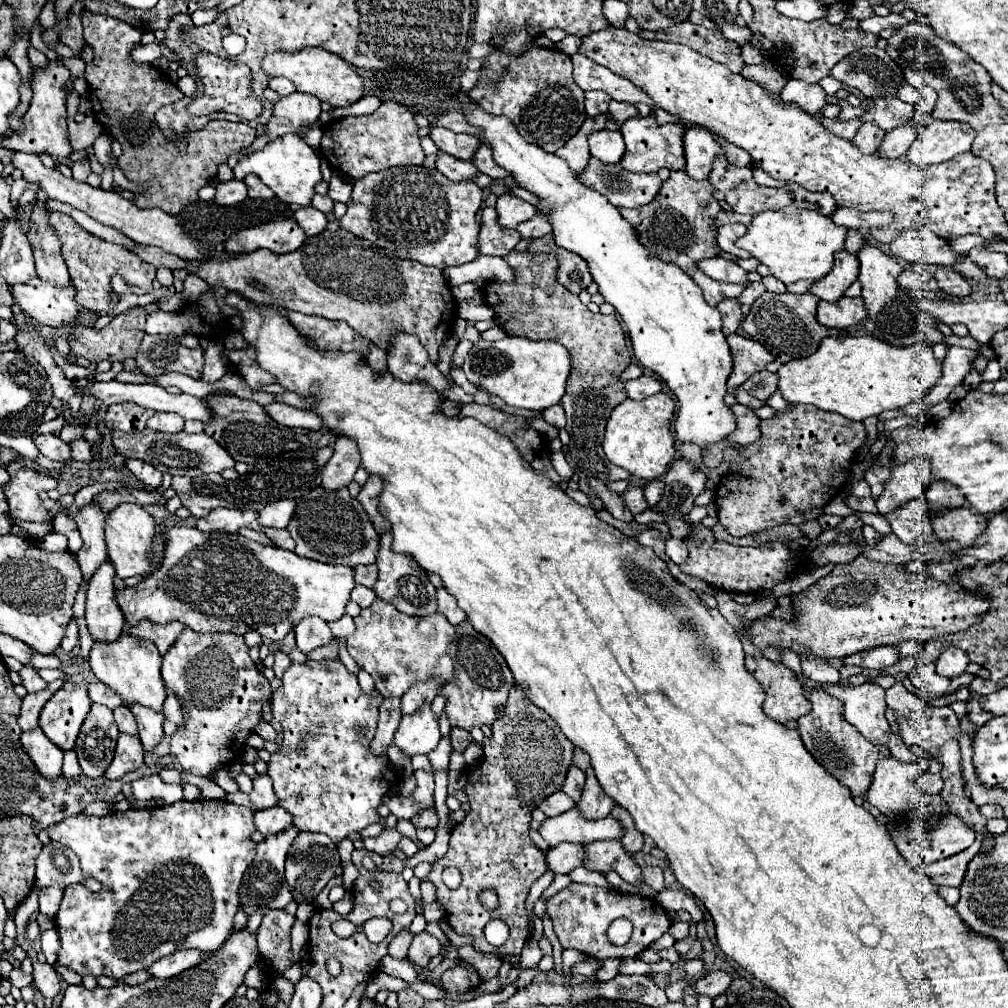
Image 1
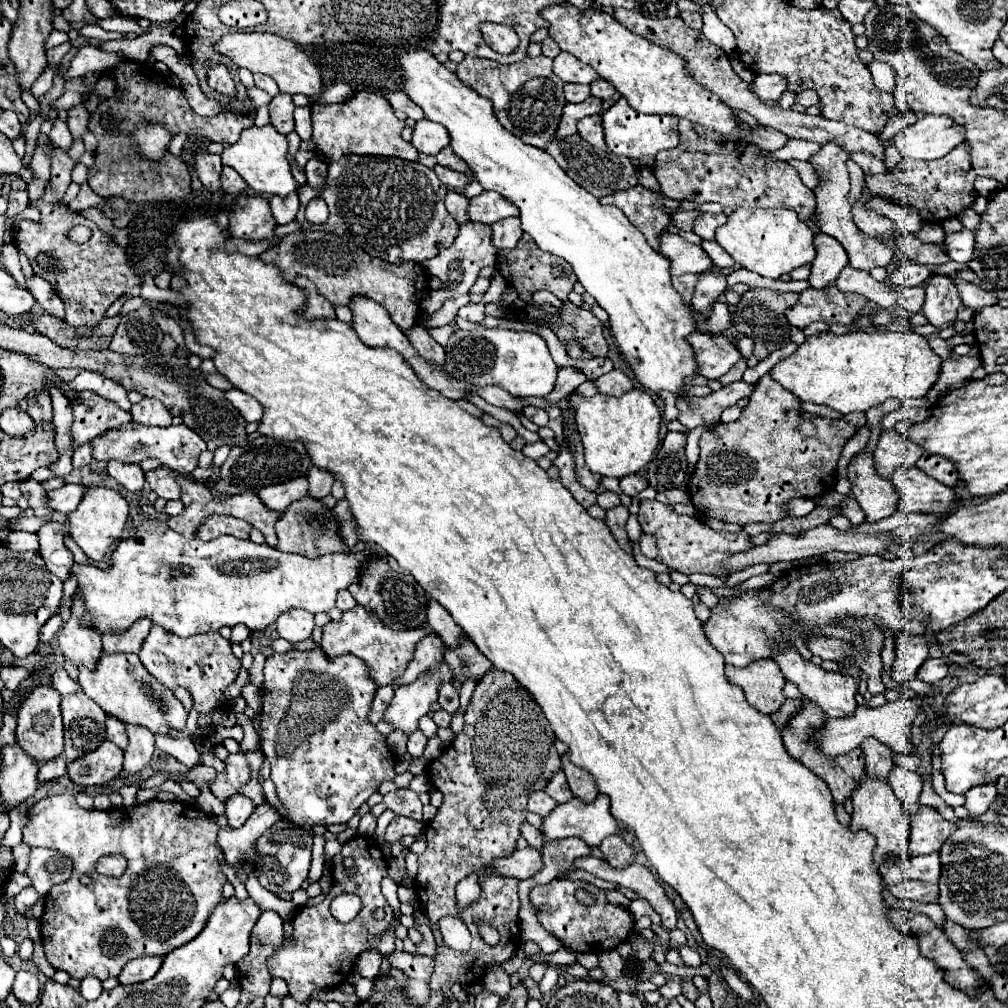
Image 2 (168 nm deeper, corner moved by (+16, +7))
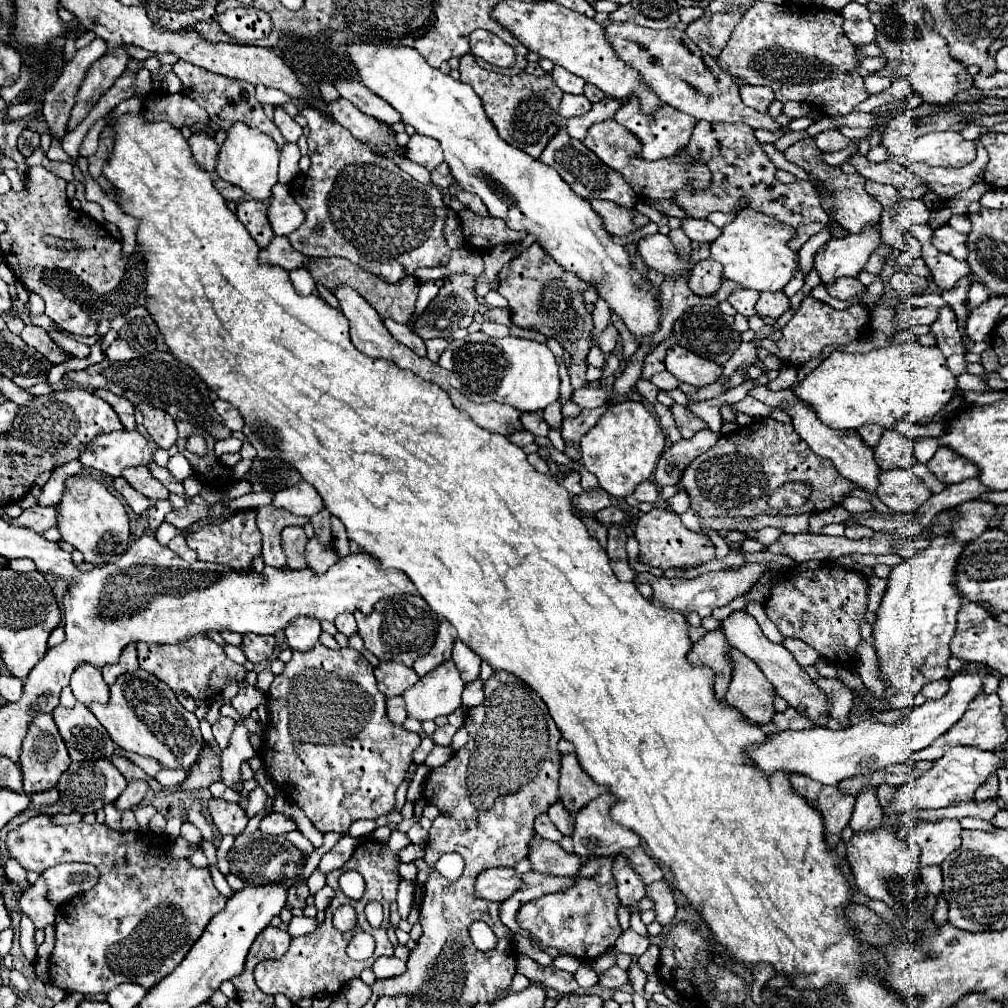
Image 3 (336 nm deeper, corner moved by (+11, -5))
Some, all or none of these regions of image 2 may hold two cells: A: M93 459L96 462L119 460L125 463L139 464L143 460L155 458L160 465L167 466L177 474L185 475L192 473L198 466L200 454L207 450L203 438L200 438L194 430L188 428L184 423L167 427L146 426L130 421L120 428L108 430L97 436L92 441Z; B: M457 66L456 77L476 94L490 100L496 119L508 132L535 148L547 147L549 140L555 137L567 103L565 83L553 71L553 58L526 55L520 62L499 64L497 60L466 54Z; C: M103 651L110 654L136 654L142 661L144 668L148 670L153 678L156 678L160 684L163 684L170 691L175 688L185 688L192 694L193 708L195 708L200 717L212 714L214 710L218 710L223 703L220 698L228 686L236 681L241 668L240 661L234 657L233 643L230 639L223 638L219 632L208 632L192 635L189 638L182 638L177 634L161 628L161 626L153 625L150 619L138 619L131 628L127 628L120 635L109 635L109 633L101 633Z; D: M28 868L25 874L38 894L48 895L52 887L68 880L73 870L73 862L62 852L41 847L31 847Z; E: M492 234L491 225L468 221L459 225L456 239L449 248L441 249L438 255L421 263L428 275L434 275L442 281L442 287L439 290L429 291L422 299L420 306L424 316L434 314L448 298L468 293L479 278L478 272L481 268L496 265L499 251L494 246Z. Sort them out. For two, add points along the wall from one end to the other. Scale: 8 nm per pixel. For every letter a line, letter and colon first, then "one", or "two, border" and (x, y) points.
A: one
B: one
C: two, border (153, 625), (143, 640), (136, 654)
D: one
E: one

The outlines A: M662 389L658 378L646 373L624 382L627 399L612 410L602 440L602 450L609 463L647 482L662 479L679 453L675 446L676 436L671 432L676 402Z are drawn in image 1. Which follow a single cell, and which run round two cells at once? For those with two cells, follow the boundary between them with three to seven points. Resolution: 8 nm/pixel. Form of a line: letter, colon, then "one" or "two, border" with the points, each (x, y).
A: two, border (661, 392), (642, 399), (627, 398)

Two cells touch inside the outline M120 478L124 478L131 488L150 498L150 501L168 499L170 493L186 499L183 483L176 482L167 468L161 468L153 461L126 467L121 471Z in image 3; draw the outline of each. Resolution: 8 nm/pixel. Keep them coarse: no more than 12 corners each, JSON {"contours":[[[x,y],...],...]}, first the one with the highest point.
{"contours":[[[153,461],[146,464],[153,478],[170,493],[186,499],[183,483],[176,482],[167,468]],[[146,465],[121,471],[131,488],[150,498],[168,499],[169,490]]]}

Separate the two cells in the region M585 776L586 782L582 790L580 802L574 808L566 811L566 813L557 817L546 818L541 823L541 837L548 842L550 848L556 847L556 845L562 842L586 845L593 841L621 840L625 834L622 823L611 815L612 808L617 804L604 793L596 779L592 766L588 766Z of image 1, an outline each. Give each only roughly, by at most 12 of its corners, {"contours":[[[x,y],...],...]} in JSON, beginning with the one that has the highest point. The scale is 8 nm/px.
{"contours":[[[588,766],[580,802],[586,819],[600,820],[617,805]],[[577,807],[546,818],[540,832],[550,848],[621,840],[612,815],[586,819]]]}

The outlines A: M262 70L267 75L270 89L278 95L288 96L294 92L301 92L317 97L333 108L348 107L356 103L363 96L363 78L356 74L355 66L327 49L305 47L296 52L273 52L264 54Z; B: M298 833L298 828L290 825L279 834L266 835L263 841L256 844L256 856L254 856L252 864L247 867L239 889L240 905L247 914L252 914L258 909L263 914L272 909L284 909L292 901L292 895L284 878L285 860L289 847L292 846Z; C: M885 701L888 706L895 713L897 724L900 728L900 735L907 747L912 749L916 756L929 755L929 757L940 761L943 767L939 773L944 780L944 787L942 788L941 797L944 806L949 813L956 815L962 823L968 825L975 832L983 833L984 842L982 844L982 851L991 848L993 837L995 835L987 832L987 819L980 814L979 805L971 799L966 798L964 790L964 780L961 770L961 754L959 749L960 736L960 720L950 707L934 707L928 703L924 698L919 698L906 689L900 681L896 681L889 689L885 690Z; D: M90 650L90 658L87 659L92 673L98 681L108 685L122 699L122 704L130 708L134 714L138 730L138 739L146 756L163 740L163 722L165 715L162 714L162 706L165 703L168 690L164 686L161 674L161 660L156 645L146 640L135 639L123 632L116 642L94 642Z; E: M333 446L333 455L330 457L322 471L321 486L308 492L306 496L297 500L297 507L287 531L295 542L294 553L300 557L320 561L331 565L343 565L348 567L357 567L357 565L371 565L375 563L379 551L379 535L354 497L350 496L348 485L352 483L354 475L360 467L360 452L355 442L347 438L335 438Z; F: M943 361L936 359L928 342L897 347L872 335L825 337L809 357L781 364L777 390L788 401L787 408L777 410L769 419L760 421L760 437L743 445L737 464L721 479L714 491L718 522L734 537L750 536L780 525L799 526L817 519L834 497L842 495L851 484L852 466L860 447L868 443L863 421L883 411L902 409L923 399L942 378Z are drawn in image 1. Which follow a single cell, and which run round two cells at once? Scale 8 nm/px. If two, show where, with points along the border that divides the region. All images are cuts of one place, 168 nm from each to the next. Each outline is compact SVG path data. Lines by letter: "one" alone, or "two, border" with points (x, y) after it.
A: two, border (269, 80), (274, 76), (285, 76), (293, 84), (296, 91)
B: one
C: one
D: two, border (130, 708), (136, 704), (161, 713)
E: two, border (320, 486), (328, 490), (347, 488)
F: two, border (789, 404), (807, 403), (861, 422)

